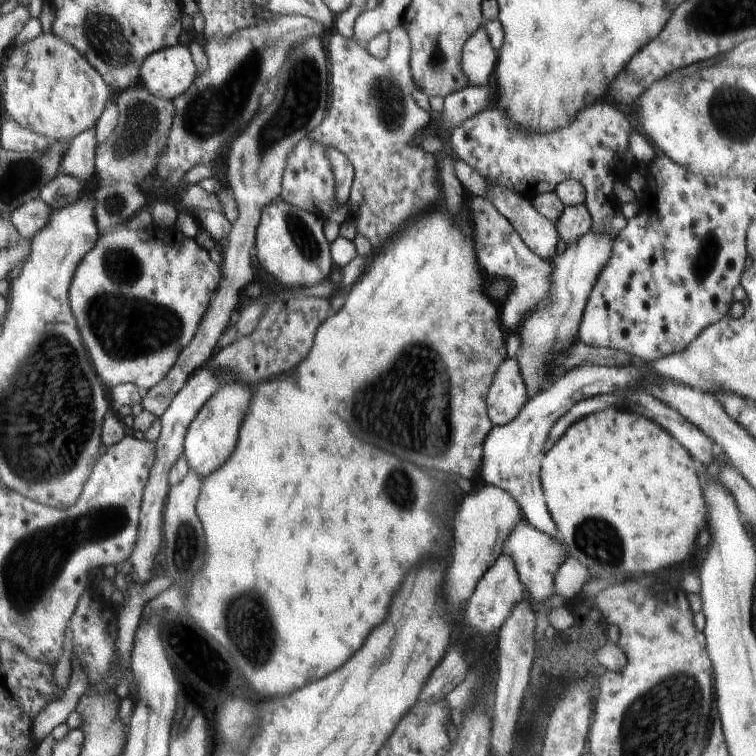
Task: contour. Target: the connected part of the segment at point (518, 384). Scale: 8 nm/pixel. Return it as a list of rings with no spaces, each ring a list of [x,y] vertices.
[[[509,358],[499,366],[498,374],[487,394],[487,413],[494,426],[508,425],[519,416],[528,401],[519,364]]]

